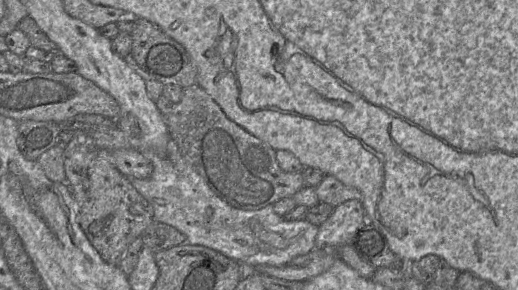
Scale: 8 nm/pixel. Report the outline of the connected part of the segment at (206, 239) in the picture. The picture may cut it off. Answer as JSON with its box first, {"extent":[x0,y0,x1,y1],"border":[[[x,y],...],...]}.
{"extent":[129,140,319,268],"border":[[[171,140],[166,155],[154,151],[142,152],[153,165],[152,174],[145,179],[129,178],[134,188],[152,205],[153,219],[173,226],[186,236],[185,243],[201,245],[216,250],[238,261],[243,266],[255,268],[257,265],[283,266],[297,256],[305,255],[315,248],[315,238],[319,226],[305,220],[286,220],[275,213],[273,204],[259,210],[237,209],[220,197],[208,186],[203,176],[180,152]]]}

